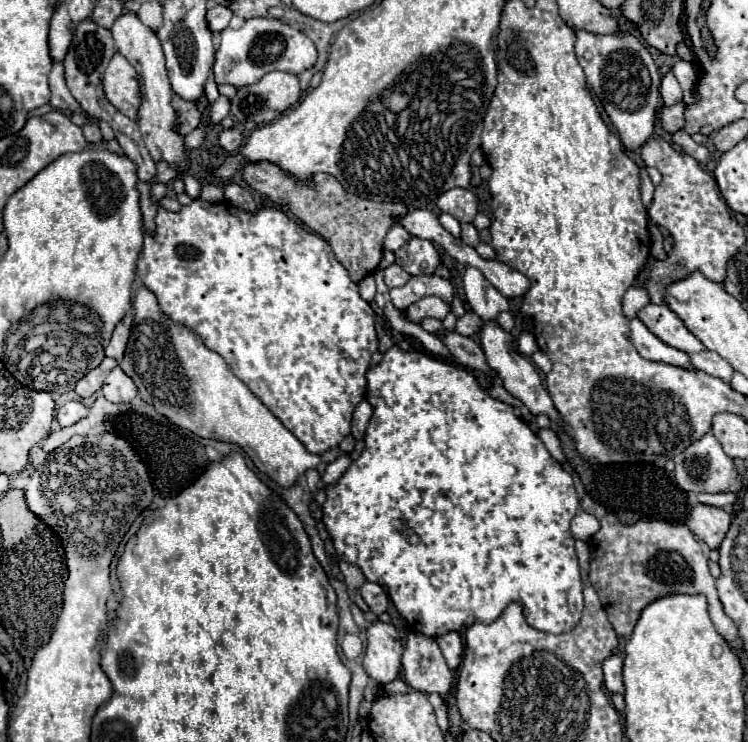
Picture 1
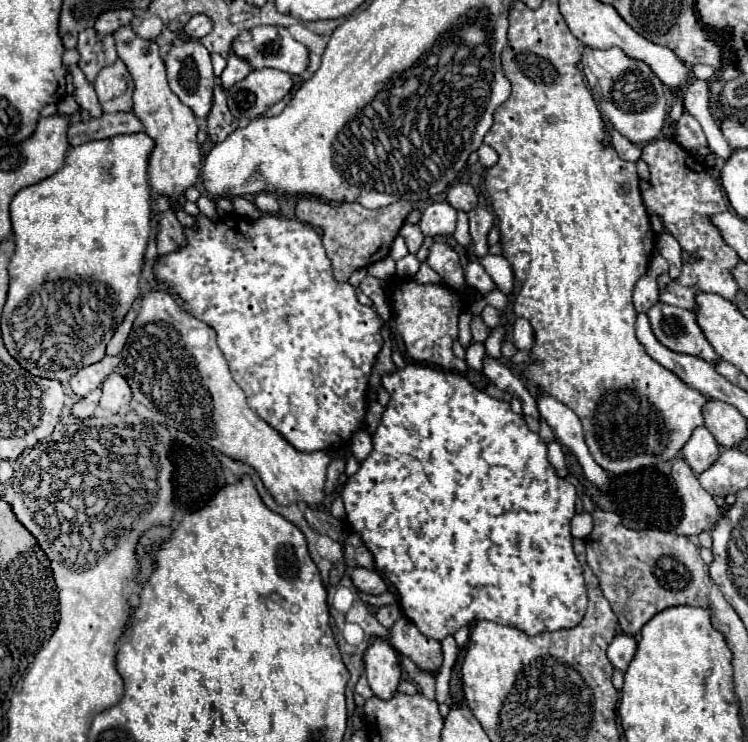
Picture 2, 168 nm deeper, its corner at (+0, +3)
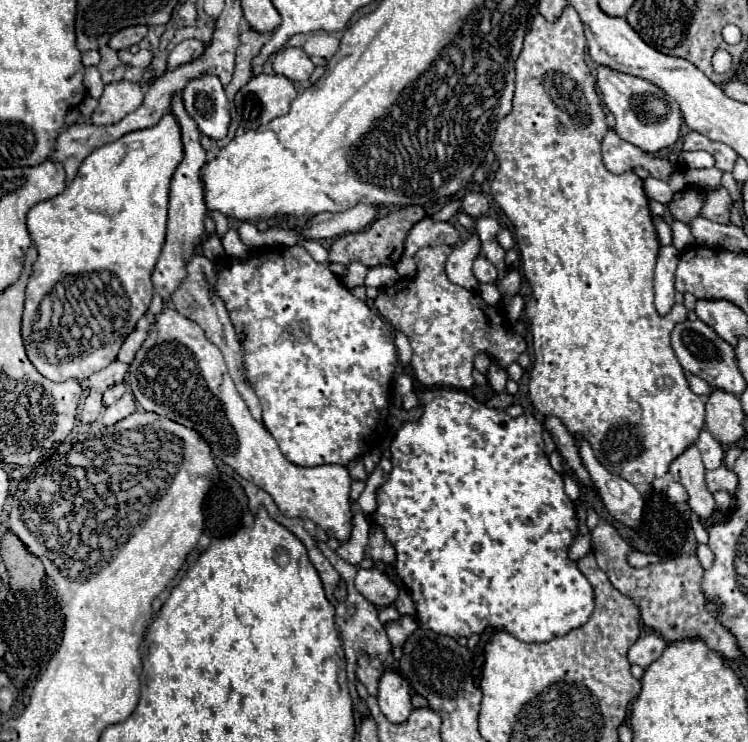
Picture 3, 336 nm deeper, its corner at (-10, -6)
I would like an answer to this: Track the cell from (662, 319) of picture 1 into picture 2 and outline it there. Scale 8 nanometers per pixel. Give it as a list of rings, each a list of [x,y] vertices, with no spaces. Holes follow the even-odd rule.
[[[658,302],[648,310],[648,316],[654,336],[666,348],[702,358],[708,364],[718,364],[722,360],[706,340],[702,328],[698,326],[694,310],[684,310]]]

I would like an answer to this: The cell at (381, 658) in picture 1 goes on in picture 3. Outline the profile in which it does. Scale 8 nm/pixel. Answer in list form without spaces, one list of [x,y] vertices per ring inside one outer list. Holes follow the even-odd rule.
[[[390,669],[384,671],[378,683],[378,705],[392,723],[408,719],[414,707],[410,703],[410,685],[400,673]]]

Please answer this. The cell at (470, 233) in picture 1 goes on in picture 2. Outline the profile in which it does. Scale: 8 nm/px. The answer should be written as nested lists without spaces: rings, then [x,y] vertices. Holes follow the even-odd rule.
[[[458,212],[458,226],[456,226],[456,232],[454,232],[454,238],[458,244],[462,246],[468,246],[470,244],[470,232],[468,232],[468,216],[466,212]]]

